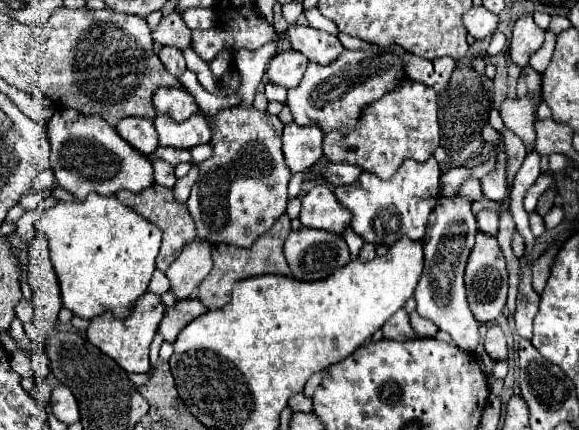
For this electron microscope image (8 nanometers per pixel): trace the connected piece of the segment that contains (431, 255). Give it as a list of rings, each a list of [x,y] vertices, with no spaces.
[[[440,198],[436,210],[430,214],[426,236],[422,238],[424,270],[414,290],[414,298],[418,302],[416,312],[430,318],[440,330],[448,332],[462,350],[476,350],[480,344],[480,322],[470,312],[464,288],[464,268],[478,232],[470,204],[472,202],[464,198]]]

